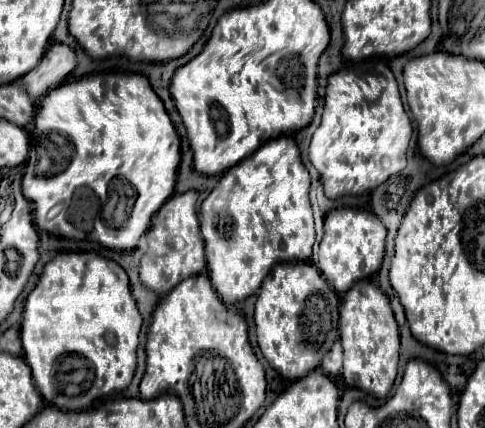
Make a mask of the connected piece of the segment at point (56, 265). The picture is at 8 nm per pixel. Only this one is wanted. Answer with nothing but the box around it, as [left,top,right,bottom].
[21,253,141,411]

